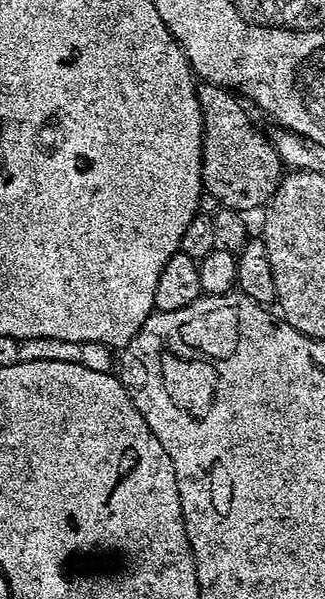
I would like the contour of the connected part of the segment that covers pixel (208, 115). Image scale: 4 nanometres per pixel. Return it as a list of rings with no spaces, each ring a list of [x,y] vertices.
[[[201,81],[196,95],[204,125],[202,180],[207,197],[230,210],[259,211],[272,199],[282,177],[278,152],[266,134],[252,123],[251,116],[244,111],[245,103],[229,87]]]

